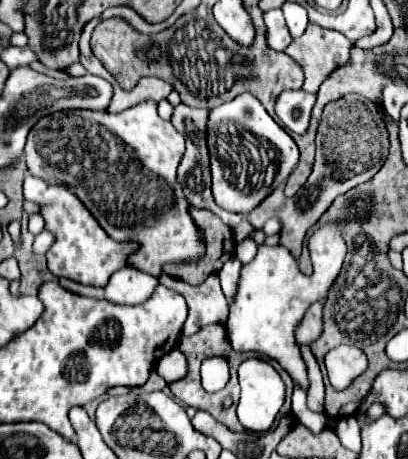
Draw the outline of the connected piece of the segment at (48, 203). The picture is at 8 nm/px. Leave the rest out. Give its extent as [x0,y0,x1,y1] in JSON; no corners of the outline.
[23,176,139,286]

